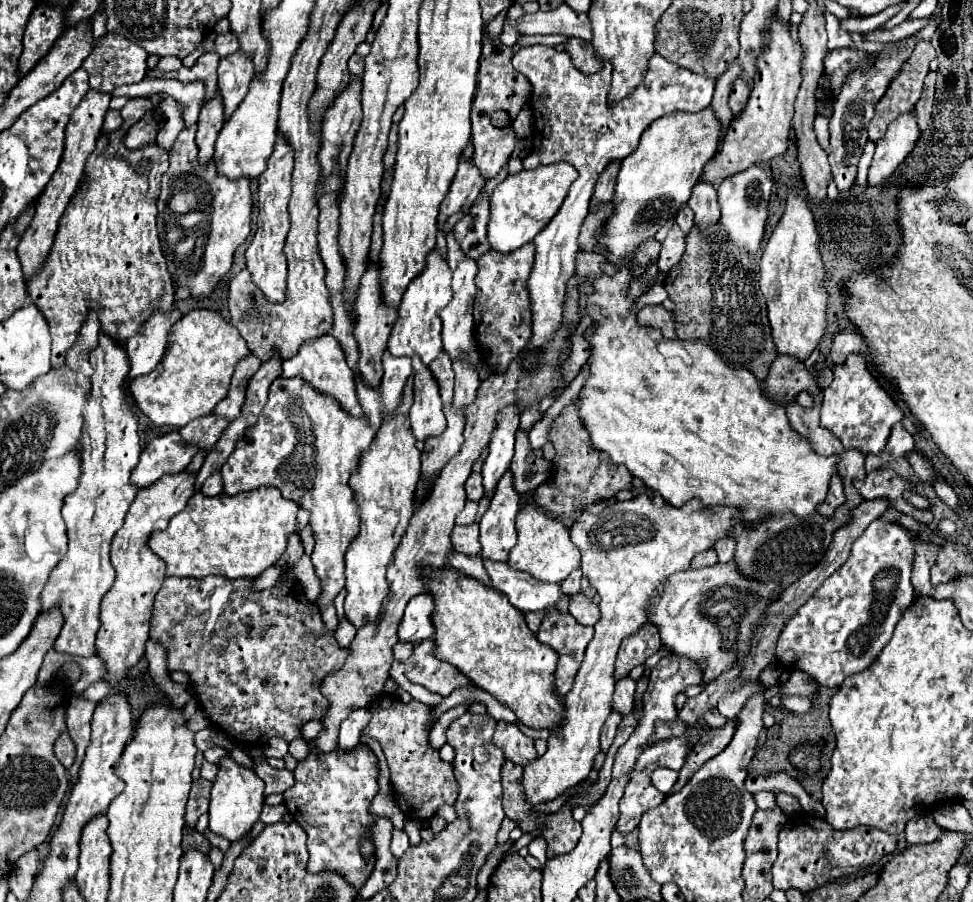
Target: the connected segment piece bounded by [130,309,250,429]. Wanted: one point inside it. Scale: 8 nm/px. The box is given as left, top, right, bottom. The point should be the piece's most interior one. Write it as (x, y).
(195, 373)

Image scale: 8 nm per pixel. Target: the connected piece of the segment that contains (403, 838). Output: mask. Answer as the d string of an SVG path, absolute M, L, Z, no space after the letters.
M394 829L394 833L392 833L392 843L390 843L390 853L398 859L398 857L402 857L402 853L404 853L408 847L410 847L408 835L406 835L404 831Z

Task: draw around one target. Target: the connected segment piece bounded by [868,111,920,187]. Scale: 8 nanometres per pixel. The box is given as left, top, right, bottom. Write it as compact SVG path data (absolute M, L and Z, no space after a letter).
M912 111L896 117L896 121L888 125L886 135L876 141L876 153L868 169L868 185L876 187L886 183L886 179L894 175L898 165L912 153L918 137L920 131L916 119L912 117Z

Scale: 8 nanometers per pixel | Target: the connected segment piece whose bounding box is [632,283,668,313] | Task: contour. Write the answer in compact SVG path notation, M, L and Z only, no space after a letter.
M654 284L647 293L641 295L635 302L633 312L638 313L647 305L660 305L668 298L668 293L662 284Z

